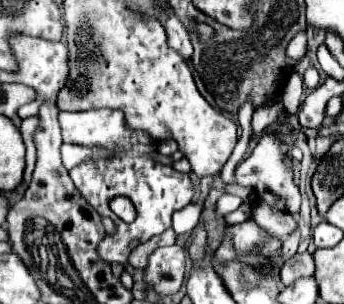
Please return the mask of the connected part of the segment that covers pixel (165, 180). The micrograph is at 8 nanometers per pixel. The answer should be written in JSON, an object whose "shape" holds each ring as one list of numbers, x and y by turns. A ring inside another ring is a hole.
{"shape":[[89,109,75,115,61,115,61,135,63,143,75,143,83,147,107,147,111,157,103,159,85,159,77,167,69,171,75,187,85,195,87,203,103,217,111,217,117,225,115,235,107,235,101,241,99,255,107,263,129,265,130,247,133,239,147,241,153,235,163,233,171,227,171,215,193,201,195,189,187,173,179,173,169,165,155,163,153,153,157,151,155,141,145,131,131,131,127,123,113,123,113,119,125,119,119,109],[117,195,125,195,133,201,137,209,137,219,133,223,125,223,117,219,117,215,109,209,109,201]]}

